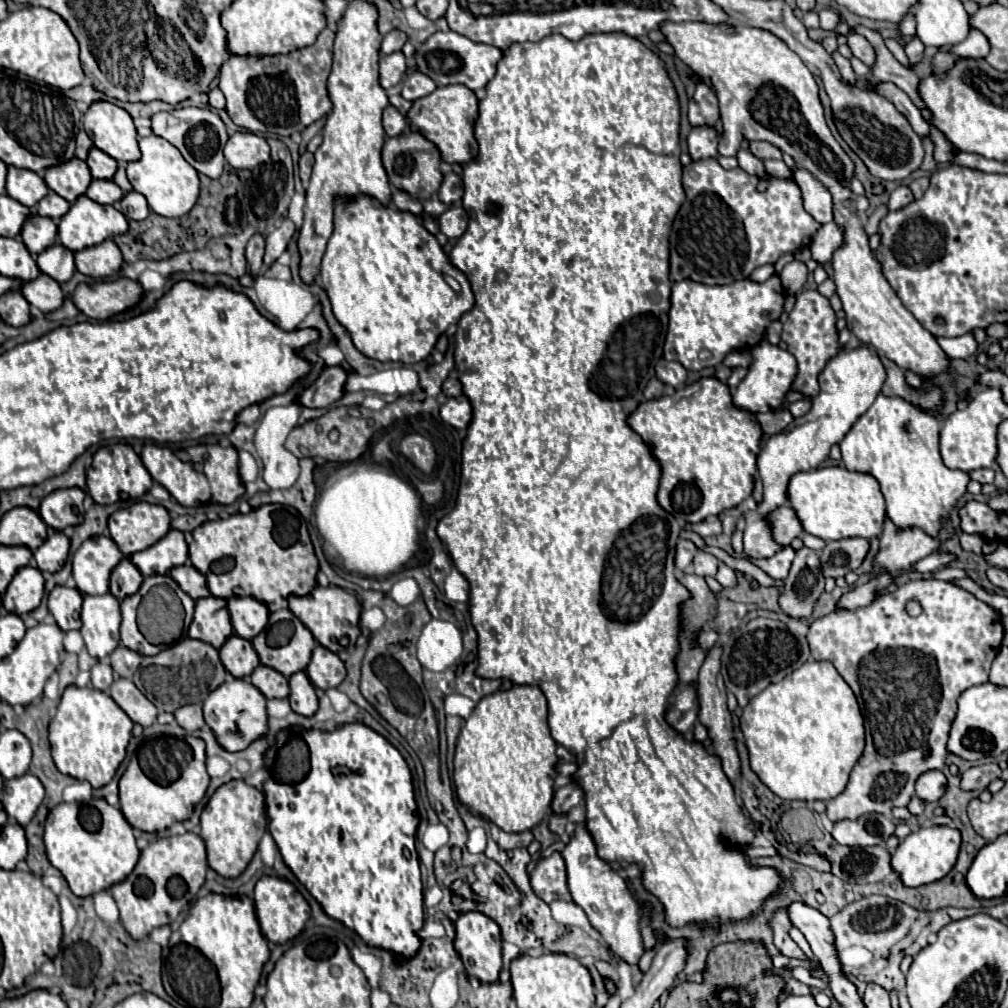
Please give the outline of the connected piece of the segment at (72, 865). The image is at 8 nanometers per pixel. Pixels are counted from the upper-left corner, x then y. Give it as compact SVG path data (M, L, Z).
M91 798L85 804L61 802L47 814L43 842L49 862L61 870L75 896L91 896L125 880L139 860L133 828L123 812L103 798Z

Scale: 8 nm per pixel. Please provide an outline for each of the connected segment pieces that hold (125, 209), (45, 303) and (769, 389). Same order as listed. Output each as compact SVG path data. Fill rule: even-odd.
M135 190L123 194L123 198L119 200L119 210L129 220L145 220L149 216L149 204L147 204L145 196Z
M39 274L39 278L31 280L31 282L23 282L21 284L21 294L25 296L25 300L39 308L41 312L53 312L63 304L63 292L59 288L59 282L55 282L51 276L47 274Z
M763 340L759 342L759 346L751 348L751 358L753 360L747 370L747 376L741 380L741 384L733 392L735 404L749 412L767 412L767 410L775 410L777 406L783 406L785 396L791 390L791 382L797 374L795 358L787 350L781 350L779 346L773 346Z

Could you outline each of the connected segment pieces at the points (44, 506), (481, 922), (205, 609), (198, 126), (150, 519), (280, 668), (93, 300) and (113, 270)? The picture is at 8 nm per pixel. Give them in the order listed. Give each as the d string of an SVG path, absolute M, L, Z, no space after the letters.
M61 488L43 498L39 506L39 516L53 530L63 530L65 526L75 526L81 522L83 498L85 492L81 488Z
M465 912L455 922L455 950L463 960L465 972L481 982L497 982L501 972L501 930L481 912Z
M207 596L195 602L195 616L189 626L189 636L205 640L215 648L221 648L223 642L233 634L227 602L223 598Z
M175 108L171 112L159 112L151 116L151 130L171 142L183 158L201 174L209 178L219 178L223 172L223 146L227 142L227 128L223 120L209 108Z
M135 502L111 514L109 530L119 550L131 556L159 542L171 530L171 518L159 504Z
M293 620L293 636L283 646L269 644L269 630L263 630L251 642L259 654L261 664L275 668L283 676L291 676L299 670L305 670L311 660L311 652L315 648L315 638L301 624L301 620L297 620L297 622Z
M129 278L111 282L79 284L71 294L73 304L93 320L107 320L127 308L133 308L143 294L143 288Z
M113 240L75 252L75 268L91 278L109 278L119 272L123 256Z

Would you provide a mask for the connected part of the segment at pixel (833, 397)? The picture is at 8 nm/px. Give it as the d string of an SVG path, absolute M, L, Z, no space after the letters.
M857 344L855 348L843 346L835 358L831 358L819 374L819 394L811 400L811 410L795 418L783 432L767 438L761 454L757 456L759 476L763 480L763 502L757 504L757 510L745 514L745 530L743 530L743 552L753 560L773 556L781 546L773 540L769 524L765 516L777 506L787 502L787 484L789 478L797 472L815 470L827 456L833 444L839 444L853 422L867 412L873 404L881 386L885 382L885 366L875 348L867 344Z

